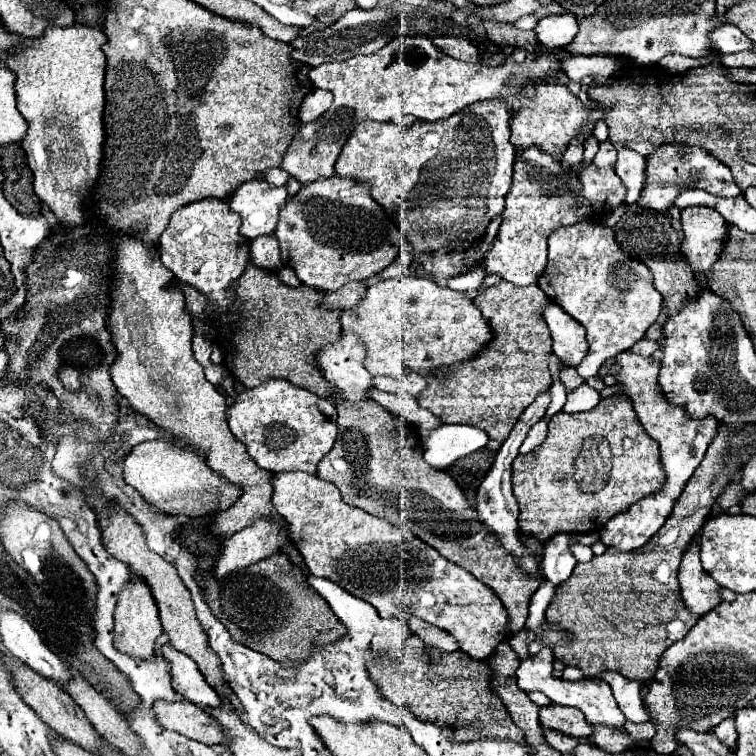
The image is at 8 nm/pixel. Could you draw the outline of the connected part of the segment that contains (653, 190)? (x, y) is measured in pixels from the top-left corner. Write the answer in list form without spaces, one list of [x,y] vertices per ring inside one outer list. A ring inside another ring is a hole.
[[[666,144],[646,156],[646,182],[638,200],[638,206],[664,212],[674,206],[674,200],[682,190],[706,190],[714,196],[740,196],[742,190],[736,186],[732,172],[726,164],[718,162],[710,152],[686,144]]]

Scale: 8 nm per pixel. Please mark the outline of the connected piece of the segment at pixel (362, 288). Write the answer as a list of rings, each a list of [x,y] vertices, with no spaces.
[[[362,280],[362,282],[350,282],[350,284],[346,284],[346,286],[342,286],[342,288],[338,288],[338,290],[334,290],[334,292],[322,292],[324,296],[322,296],[322,306],[324,308],[328,308],[328,310],[346,310],[348,306],[354,306],[354,304],[358,304],[360,300],[362,300],[362,294],[366,294],[366,290],[368,290],[368,280]]]

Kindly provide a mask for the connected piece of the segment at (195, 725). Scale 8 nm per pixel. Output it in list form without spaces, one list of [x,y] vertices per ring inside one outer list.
[[[182,700],[182,702],[156,702],[154,704],[156,718],[166,730],[180,732],[192,740],[202,744],[222,746],[226,744],[226,732],[218,726],[212,714],[196,704]]]

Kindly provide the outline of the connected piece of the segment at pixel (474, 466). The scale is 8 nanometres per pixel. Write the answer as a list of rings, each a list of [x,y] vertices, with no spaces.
[[[482,448],[466,458],[460,458],[452,468],[448,468],[448,474],[454,476],[466,496],[474,496],[478,482],[482,482],[482,478],[490,472],[490,466],[494,464],[494,454],[494,450]]]

